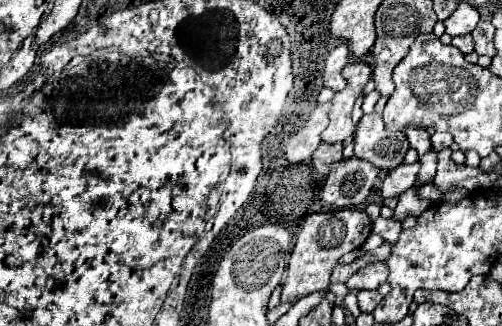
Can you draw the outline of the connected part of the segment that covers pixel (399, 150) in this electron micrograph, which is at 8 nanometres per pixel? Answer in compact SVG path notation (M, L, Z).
M379 113L363 115L355 131L355 155L379 169L395 169L403 163L409 141L401 131L389 131Z

